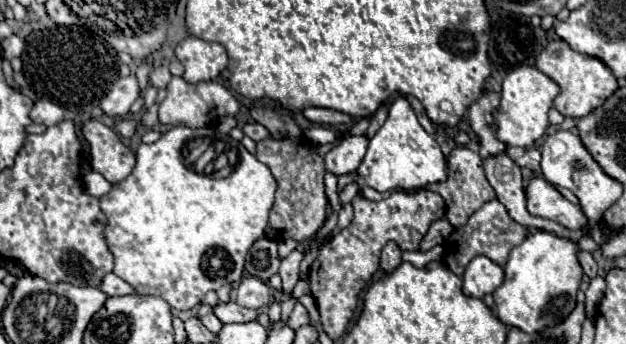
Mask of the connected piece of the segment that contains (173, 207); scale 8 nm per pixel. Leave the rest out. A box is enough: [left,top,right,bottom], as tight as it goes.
[98,126,276,310]

